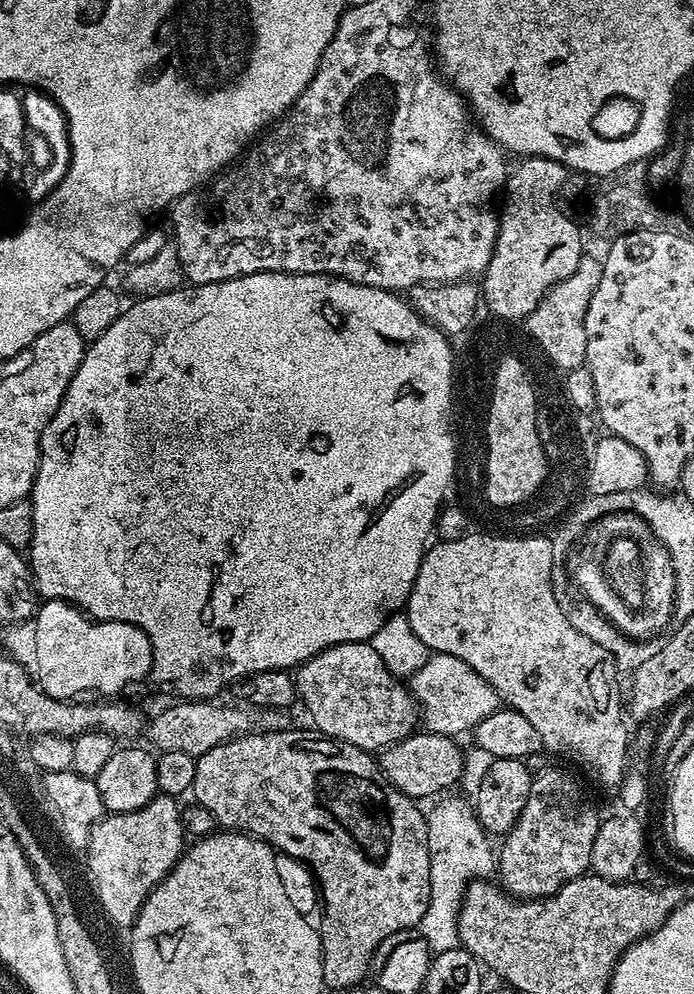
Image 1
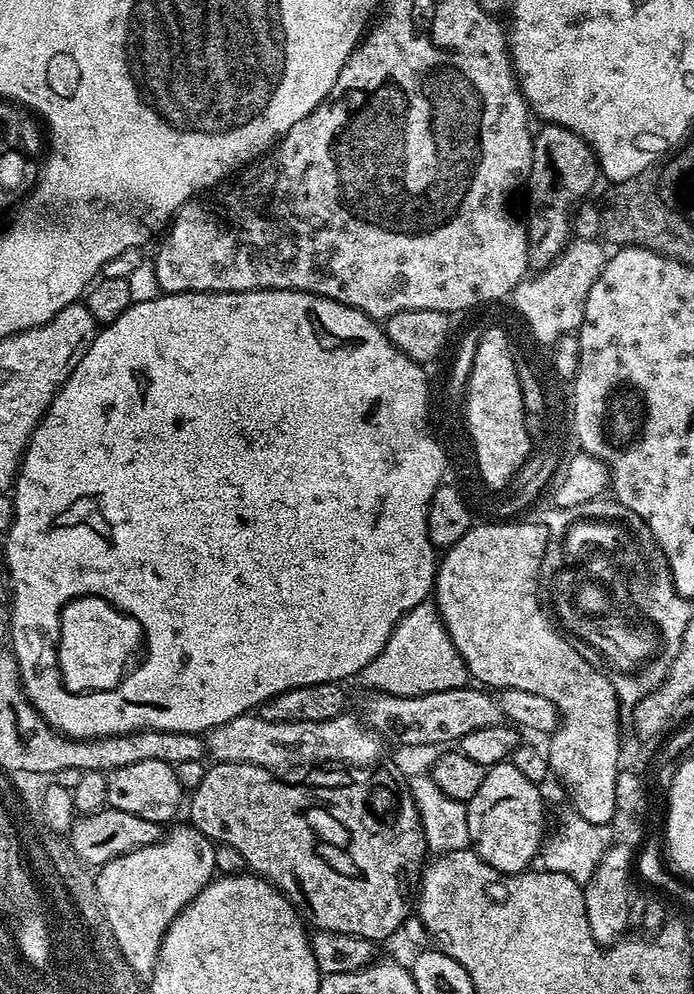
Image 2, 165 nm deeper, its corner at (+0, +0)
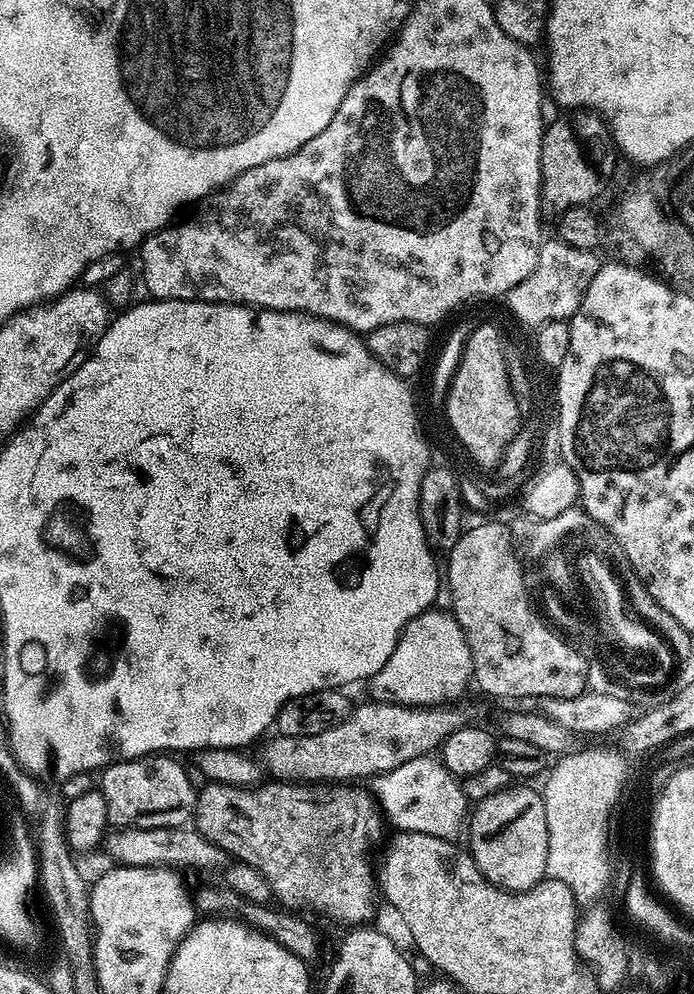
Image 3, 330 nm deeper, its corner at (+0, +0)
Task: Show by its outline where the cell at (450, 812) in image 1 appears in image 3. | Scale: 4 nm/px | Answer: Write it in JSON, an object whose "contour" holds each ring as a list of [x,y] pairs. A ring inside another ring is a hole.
{"contour":[[[429,754],[419,756],[402,766],[398,766],[389,772],[381,772],[379,776],[371,781],[371,791],[378,805],[379,811],[393,825],[393,829],[401,832],[425,832],[431,836],[437,836],[443,840],[455,841],[456,835],[461,835],[466,824],[466,817],[470,812],[470,801],[464,797],[464,789],[461,781],[446,770],[444,761],[435,755]]]}

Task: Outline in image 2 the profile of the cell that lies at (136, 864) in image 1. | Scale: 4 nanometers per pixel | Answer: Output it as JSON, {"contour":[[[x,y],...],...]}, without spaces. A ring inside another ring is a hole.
{"contour":[[[191,826],[171,828],[158,842],[99,865],[95,873],[98,898],[102,898],[110,930],[114,930],[114,938],[118,938],[118,950],[122,950],[122,958],[130,962],[132,970],[141,978],[151,977],[162,938],[174,918],[218,872],[213,841]]]}

